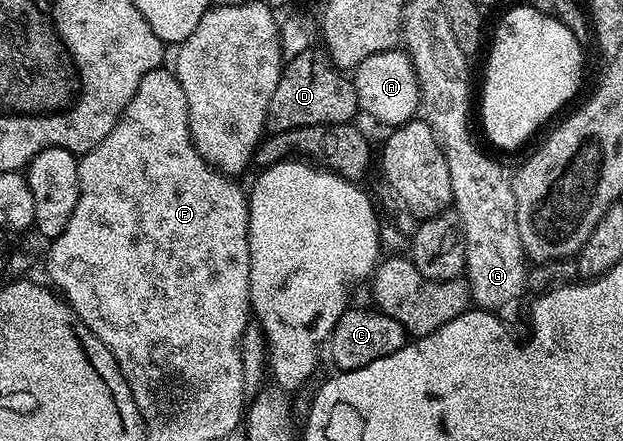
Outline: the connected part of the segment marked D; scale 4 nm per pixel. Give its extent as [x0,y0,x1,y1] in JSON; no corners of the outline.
[267,47,359,133]

